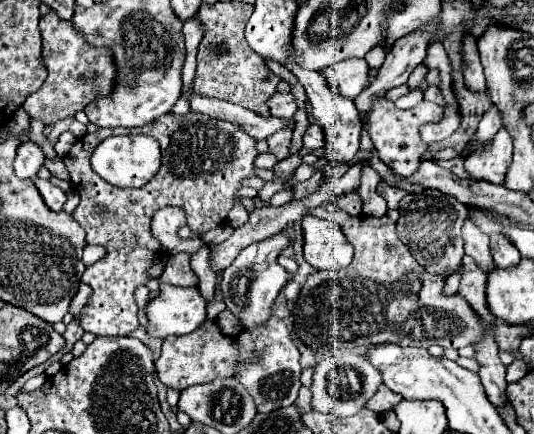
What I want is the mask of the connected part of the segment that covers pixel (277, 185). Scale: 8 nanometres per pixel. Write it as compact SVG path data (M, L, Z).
M295 153L288 157L288 159L279 161L273 168L274 180L268 180L260 190L258 190L258 196L270 204L270 198L276 194L276 192L282 192L282 190L290 190L290 186L286 184L288 178L292 176L294 170L302 164L302 158L299 153Z

